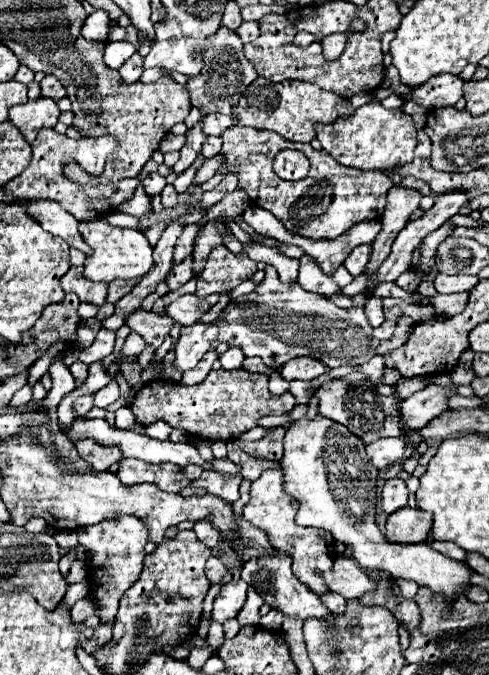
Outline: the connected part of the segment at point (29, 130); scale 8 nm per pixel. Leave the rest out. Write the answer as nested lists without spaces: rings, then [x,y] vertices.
[[[50,98],[28,100],[26,104],[18,104],[8,110],[8,120],[20,130],[20,134],[28,144],[34,142],[38,130],[54,128],[54,124],[58,122],[58,116],[60,116],[60,110],[56,102]]]

